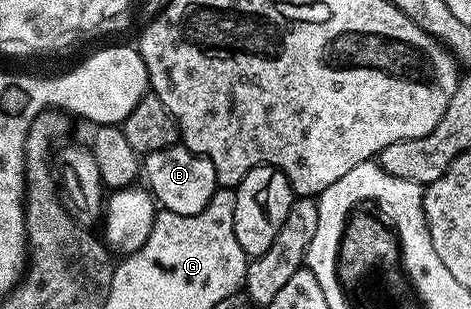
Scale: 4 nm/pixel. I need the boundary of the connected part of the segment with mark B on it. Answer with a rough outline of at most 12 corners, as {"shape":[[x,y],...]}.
{"shape":[[181,145],[145,155],[157,206],[200,213],[219,190],[212,161]]}

